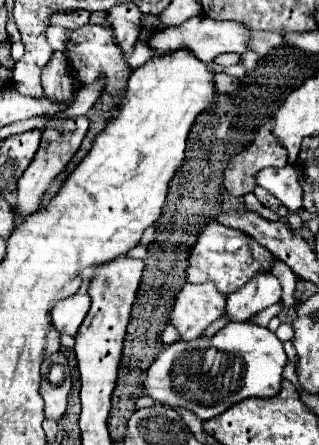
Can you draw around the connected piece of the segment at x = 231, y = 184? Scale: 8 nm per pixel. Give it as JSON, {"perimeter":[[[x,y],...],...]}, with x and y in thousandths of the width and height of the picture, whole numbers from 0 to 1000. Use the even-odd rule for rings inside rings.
{"perimeter":[[[850,265],[806,292],[793,319],[743,346],[705,382],[705,422],[730,440],[768,440],[799,422],[799,391],[837,373],[893,378],[900,342],[850,306]]]}

